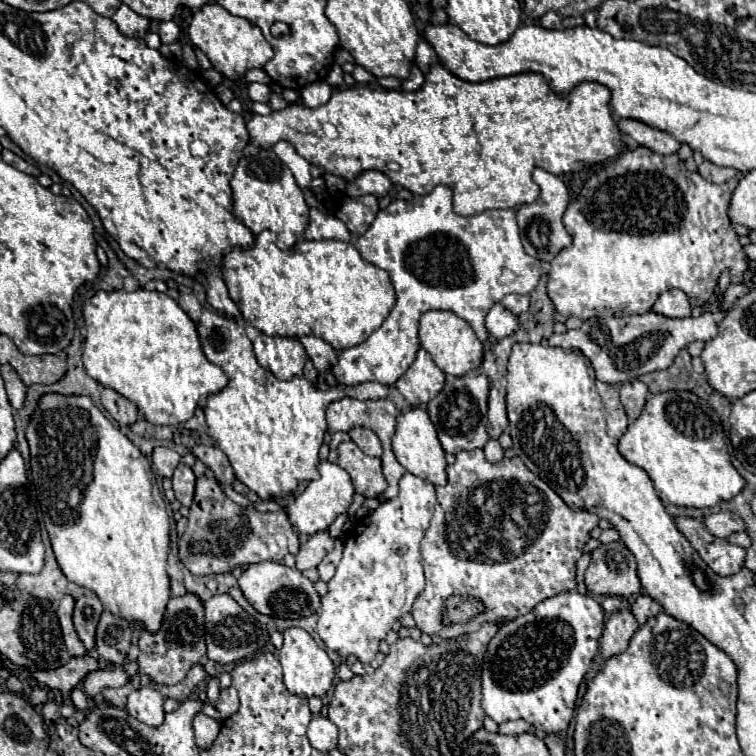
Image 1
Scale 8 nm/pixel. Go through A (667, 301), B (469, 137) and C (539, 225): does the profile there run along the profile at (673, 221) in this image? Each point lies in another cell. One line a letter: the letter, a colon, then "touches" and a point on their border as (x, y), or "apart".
A: touches (677, 289)
B: touches (616, 156)
C: touches (566, 230)

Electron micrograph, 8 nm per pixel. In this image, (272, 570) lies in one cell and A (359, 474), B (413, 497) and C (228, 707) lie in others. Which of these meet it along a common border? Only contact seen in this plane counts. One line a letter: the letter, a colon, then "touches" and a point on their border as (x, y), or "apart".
A: apart
B: touches (320, 605)
C: apart

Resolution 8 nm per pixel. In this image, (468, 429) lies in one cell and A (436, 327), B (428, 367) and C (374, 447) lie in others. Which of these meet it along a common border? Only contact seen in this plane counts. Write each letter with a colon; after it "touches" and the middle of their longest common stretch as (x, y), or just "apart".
A: touches (463, 374)
B: touches (437, 392)
C: apart

